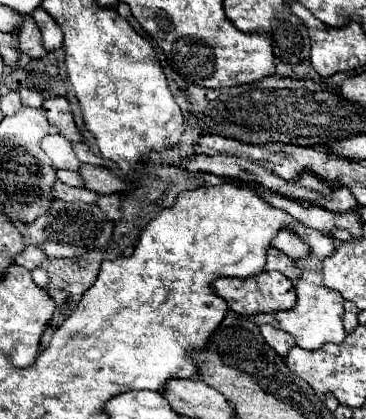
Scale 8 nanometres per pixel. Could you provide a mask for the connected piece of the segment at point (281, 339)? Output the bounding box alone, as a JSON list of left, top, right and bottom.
[260,325,296,357]

